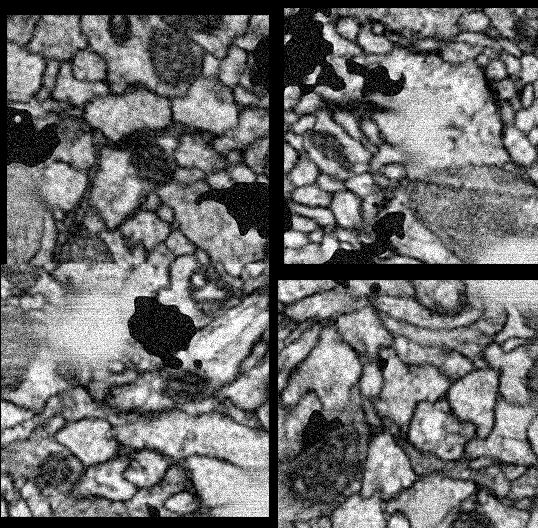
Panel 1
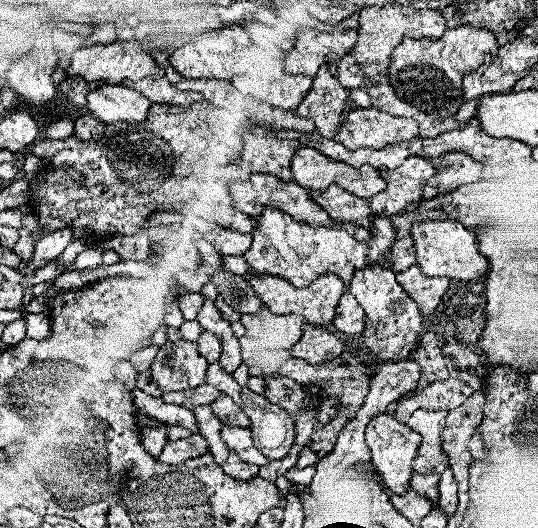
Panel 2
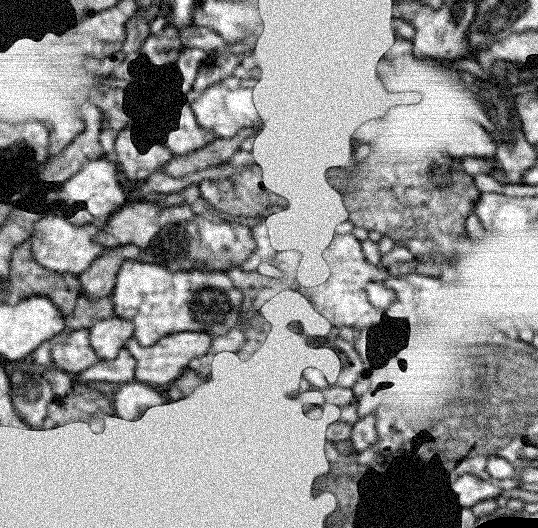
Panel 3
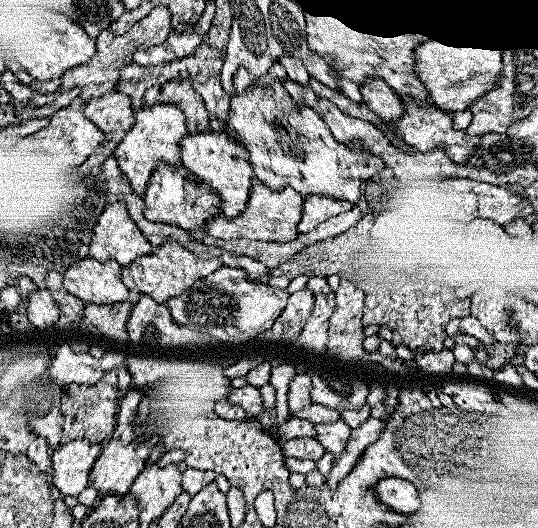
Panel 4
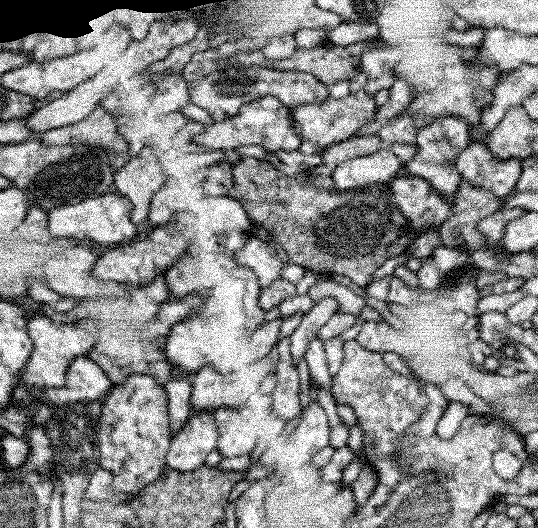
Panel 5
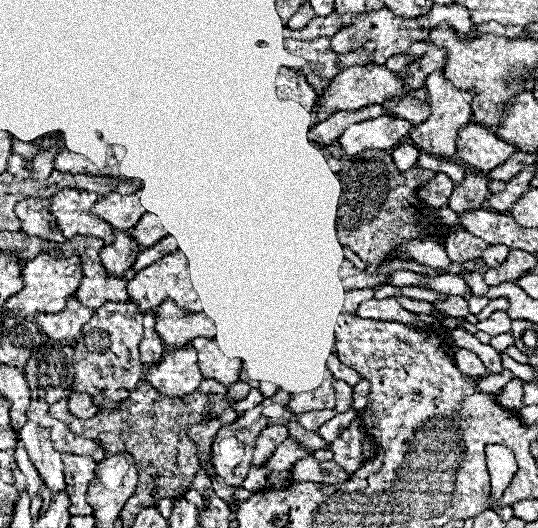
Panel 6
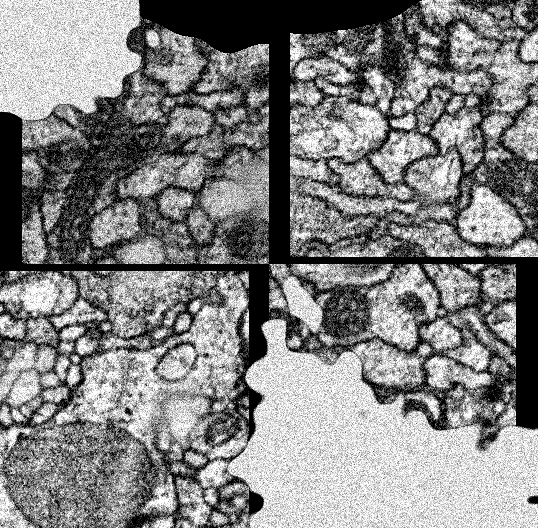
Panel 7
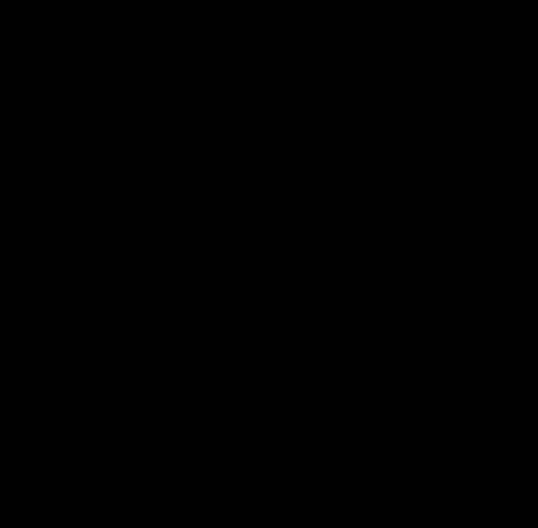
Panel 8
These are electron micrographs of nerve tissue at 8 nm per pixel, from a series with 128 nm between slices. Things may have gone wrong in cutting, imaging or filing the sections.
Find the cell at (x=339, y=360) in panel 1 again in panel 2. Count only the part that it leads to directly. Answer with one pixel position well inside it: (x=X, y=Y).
(x=381, y=30)

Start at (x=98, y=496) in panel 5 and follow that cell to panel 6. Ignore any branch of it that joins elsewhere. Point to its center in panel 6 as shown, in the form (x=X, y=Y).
(x=82, y=406)

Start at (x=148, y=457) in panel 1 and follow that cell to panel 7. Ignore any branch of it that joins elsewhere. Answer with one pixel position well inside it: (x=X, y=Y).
(x=173, y=205)

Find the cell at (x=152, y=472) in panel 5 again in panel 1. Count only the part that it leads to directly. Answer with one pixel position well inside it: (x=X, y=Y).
(x=86, y=66)

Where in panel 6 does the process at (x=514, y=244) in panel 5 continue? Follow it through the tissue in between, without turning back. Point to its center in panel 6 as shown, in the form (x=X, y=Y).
(x=537, y=208)

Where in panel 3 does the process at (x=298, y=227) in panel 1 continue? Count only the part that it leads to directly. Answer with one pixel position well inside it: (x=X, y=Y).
(x=335, y=432)

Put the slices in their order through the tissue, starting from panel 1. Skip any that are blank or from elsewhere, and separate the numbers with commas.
1, 4, 7, 3, 2, 6, 5

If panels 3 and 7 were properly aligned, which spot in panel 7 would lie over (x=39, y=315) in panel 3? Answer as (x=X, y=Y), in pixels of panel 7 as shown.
(x=508, y=313)

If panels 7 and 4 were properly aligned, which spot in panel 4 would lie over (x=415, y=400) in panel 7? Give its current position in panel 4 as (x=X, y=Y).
(x=142, y=393)

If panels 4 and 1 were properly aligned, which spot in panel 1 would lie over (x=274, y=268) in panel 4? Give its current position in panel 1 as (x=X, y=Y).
(x=512, y=484)

